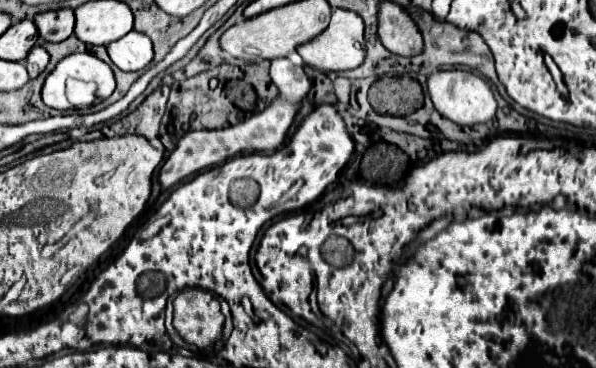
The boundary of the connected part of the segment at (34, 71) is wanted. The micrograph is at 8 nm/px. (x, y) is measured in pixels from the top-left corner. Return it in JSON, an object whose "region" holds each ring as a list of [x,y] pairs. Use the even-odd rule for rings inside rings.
{"region":[[[35,44],[27,56],[27,72],[31,78],[37,78],[49,64],[49,54],[41,44]]]}

